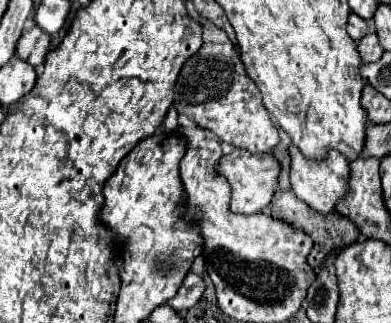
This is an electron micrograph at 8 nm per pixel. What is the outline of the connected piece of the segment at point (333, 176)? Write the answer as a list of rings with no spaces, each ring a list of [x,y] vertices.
[[[290,145],[290,185],[296,197],[300,197],[304,203],[308,203],[312,209],[316,209],[322,215],[328,215],[334,211],[338,197],[346,195],[346,181],[348,181],[348,159],[338,151],[328,151],[322,161],[308,159],[302,155],[302,151],[296,145]]]

